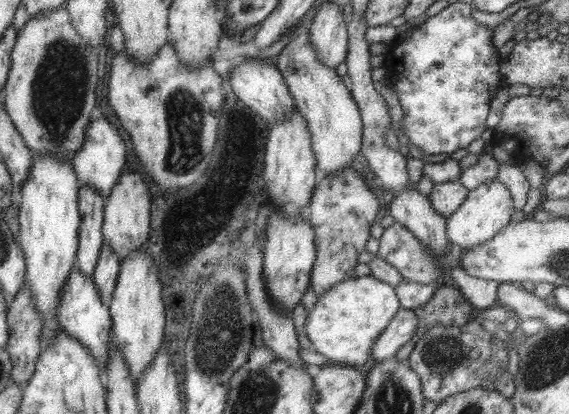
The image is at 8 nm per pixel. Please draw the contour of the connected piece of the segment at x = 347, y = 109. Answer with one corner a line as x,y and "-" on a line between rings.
310,32
295,35
277,57
276,68
283,75
296,108
309,124
312,135
311,147
321,178
327,174
343,172
353,163
363,145
363,124
360,109
344,79
339,77
335,68
327,67
319,61
317,49
313,49
309,35

